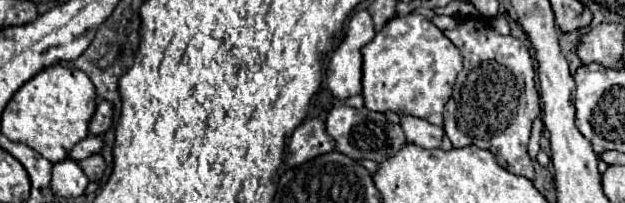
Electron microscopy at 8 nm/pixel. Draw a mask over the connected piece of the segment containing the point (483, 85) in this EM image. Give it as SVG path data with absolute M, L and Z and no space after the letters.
M464 19L456 29L444 31L460 49L464 69L458 75L454 95L446 103L444 129L454 147L476 145L496 155L500 167L534 179L534 163L528 155L532 121L540 113L534 85L534 59L530 49L512 35L498 35L486 19Z

